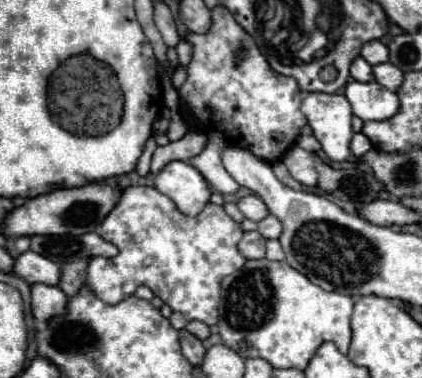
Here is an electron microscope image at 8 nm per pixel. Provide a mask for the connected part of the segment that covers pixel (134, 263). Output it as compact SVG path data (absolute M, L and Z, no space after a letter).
M130 186L122 190L120 202L100 224L98 234L120 248L116 258L90 258L88 260L88 288L106 304L118 304L130 298L138 286L148 286L164 304L180 312L186 320L200 320L208 326L218 322L218 298L222 278L240 270L246 258L238 252L242 228L234 222L222 206L208 204L196 218L184 216L170 198L150 186Z

